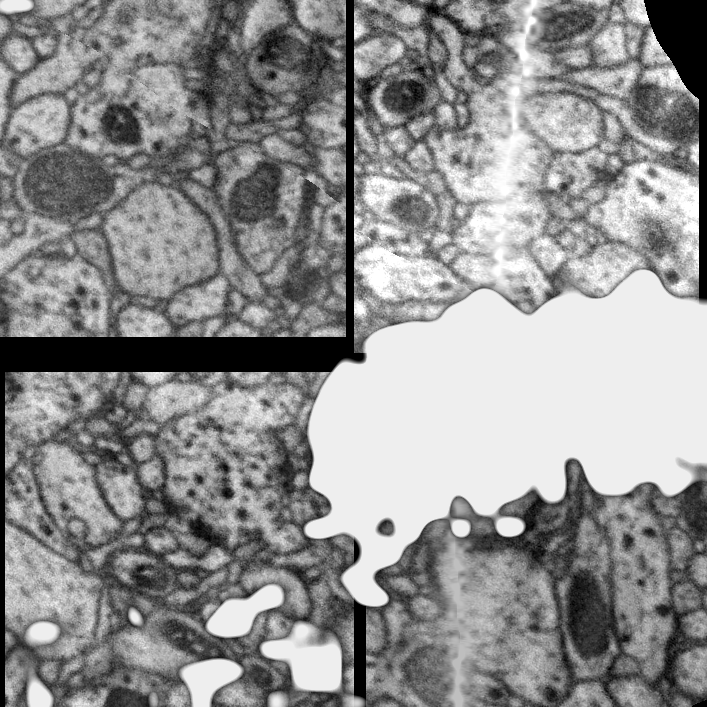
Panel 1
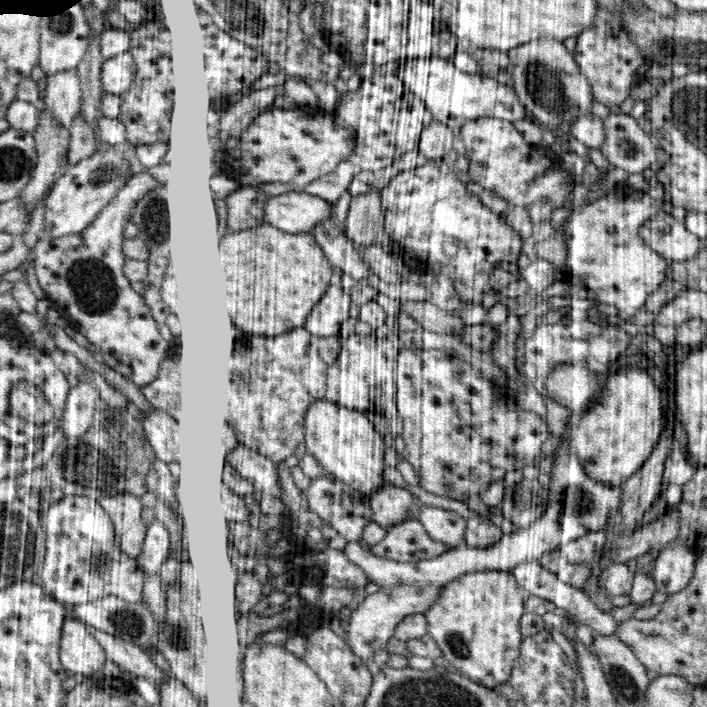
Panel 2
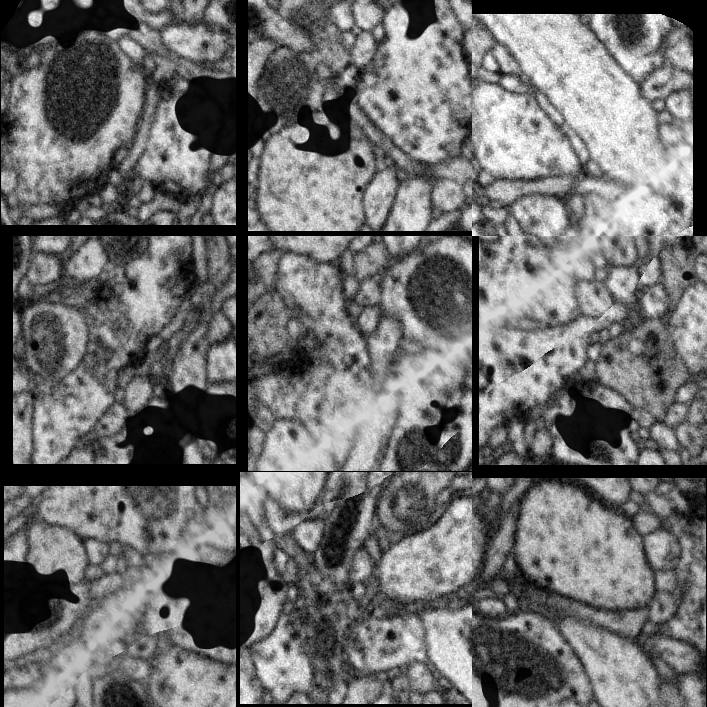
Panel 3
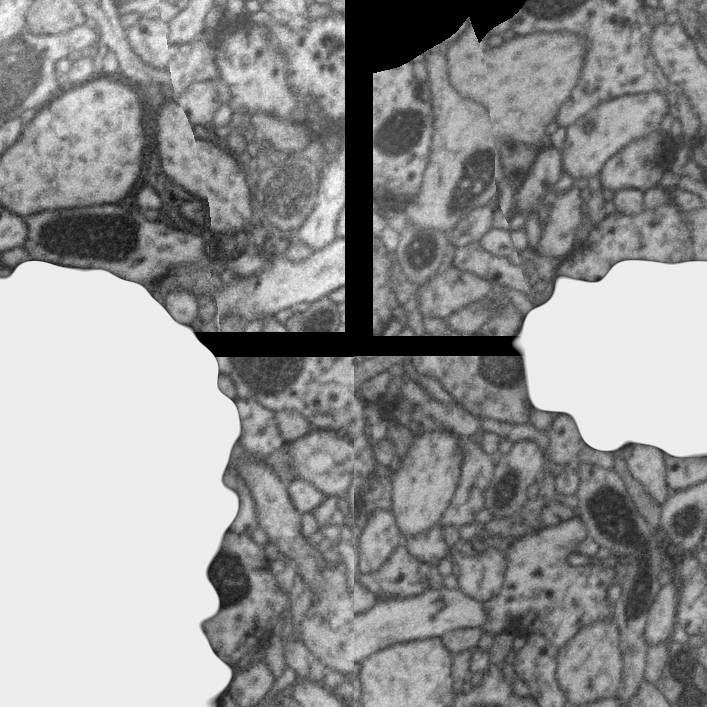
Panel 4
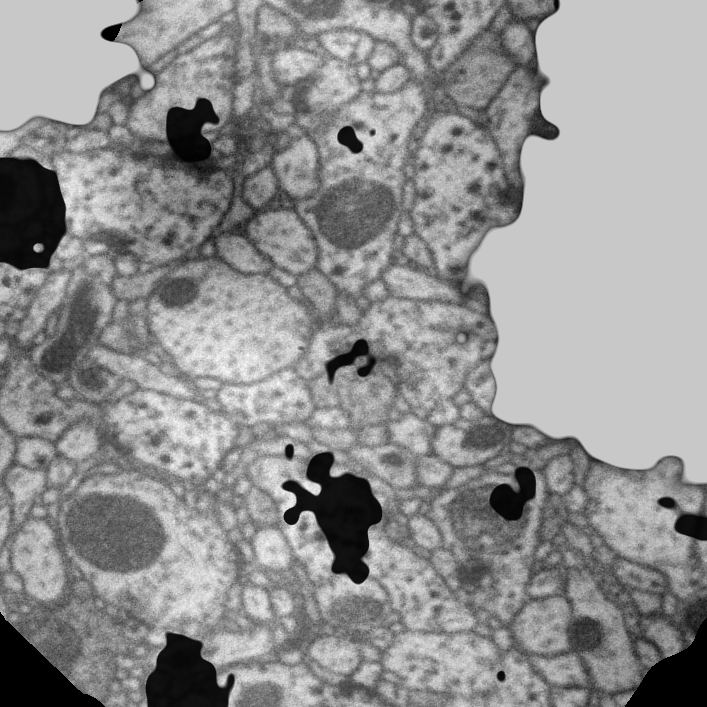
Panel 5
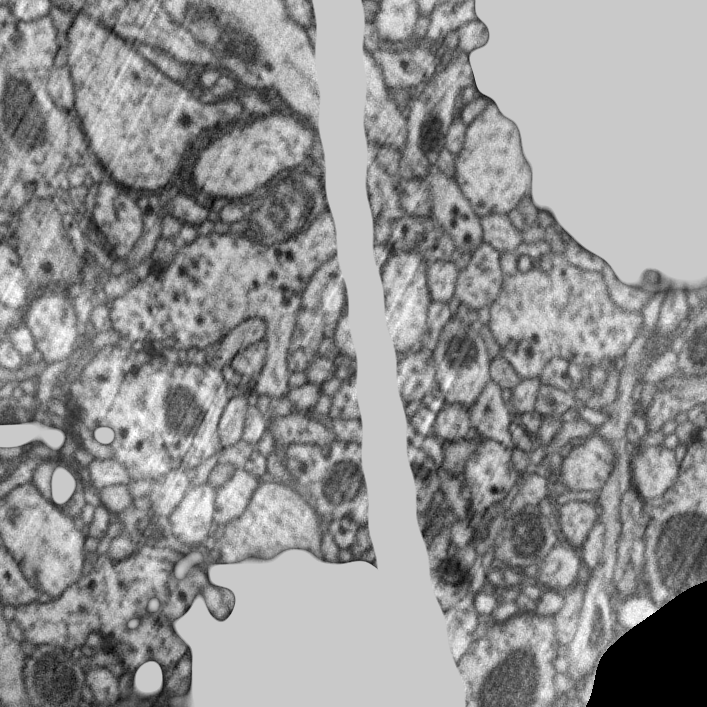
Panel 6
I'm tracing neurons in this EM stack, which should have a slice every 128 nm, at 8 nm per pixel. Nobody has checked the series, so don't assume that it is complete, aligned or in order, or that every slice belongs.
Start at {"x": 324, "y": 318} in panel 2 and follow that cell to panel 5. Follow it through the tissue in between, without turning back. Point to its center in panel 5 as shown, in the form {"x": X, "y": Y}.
{"x": 236, "y": 249}

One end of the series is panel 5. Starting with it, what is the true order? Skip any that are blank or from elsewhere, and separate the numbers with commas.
5, 3, 6, 1, 4, 2

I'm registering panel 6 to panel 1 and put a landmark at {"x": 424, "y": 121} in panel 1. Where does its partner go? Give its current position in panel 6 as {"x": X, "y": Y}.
{"x": 544, "y": 392}

